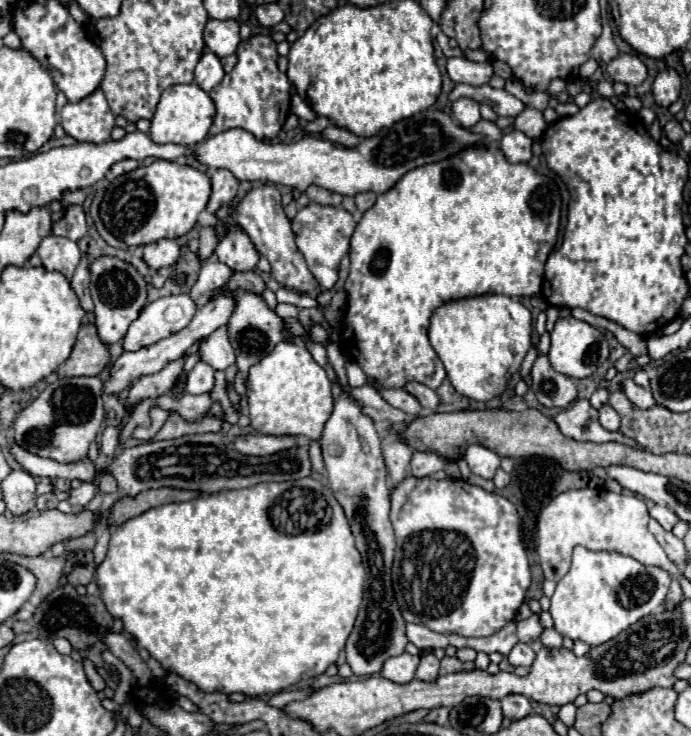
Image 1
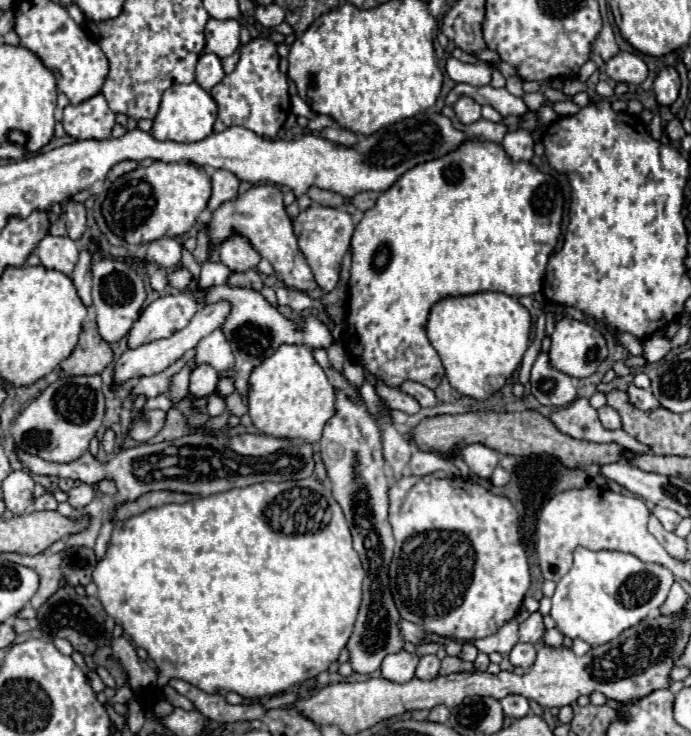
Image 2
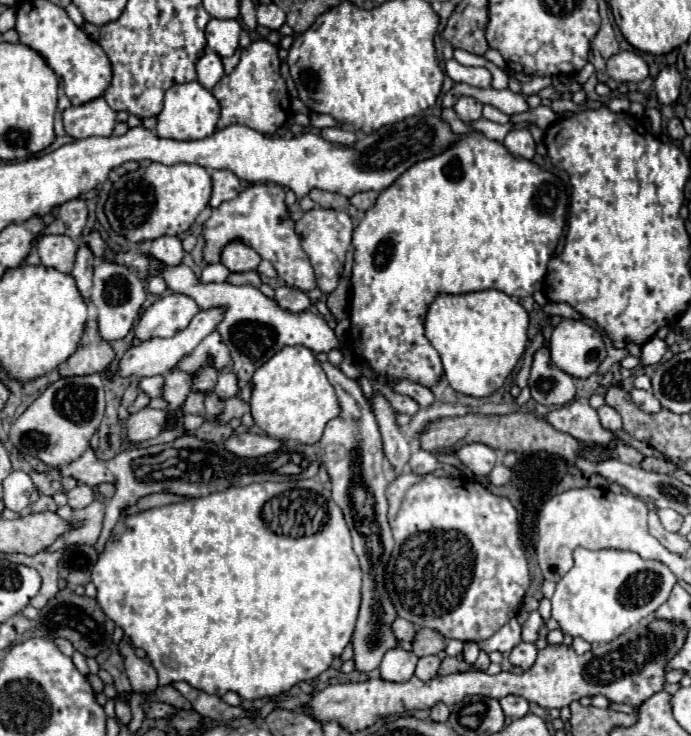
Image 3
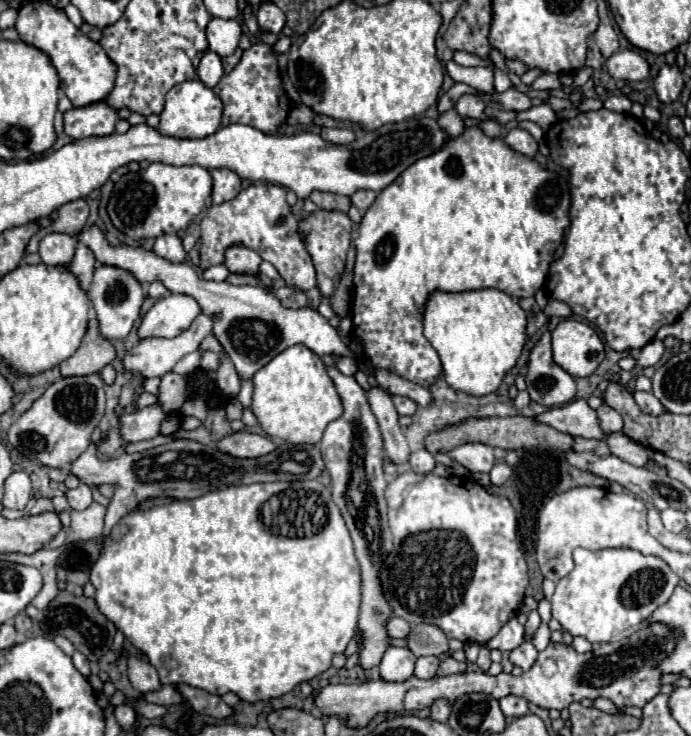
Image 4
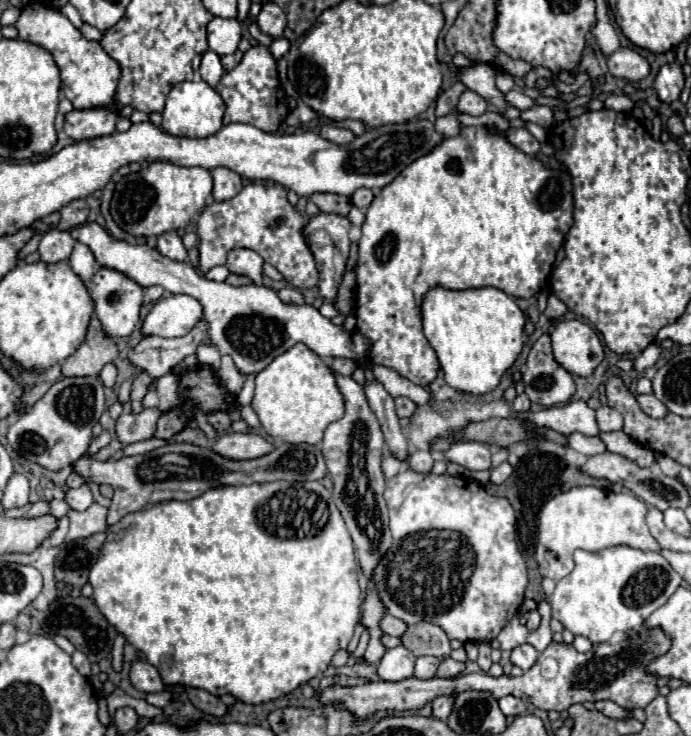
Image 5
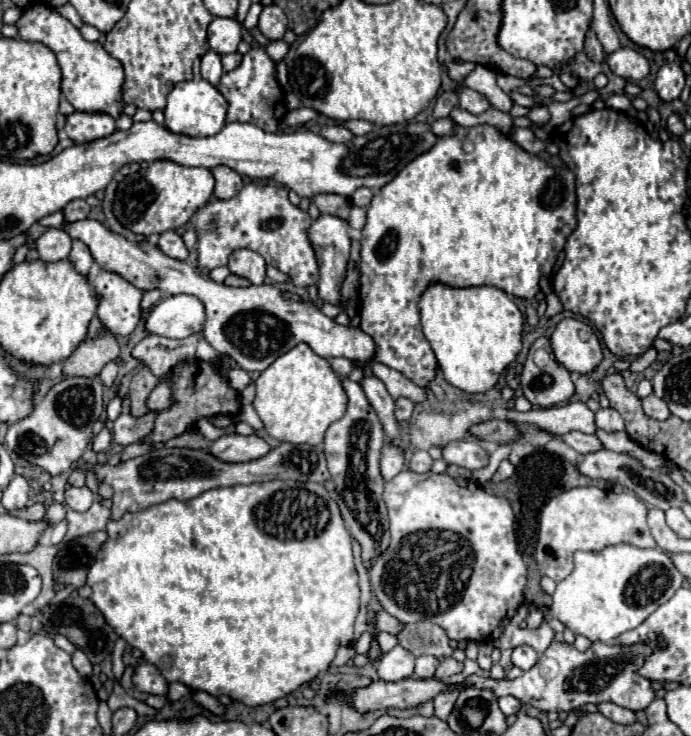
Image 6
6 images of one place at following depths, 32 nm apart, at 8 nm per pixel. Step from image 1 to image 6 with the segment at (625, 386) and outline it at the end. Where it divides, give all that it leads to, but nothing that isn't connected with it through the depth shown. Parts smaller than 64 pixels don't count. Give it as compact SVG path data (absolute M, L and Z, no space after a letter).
M654 394L642 398L642 408L644 408L644 414L650 416L650 418L656 418L656 420L666 420L670 416L668 412L668 406L664 404L664 400L656 398Z

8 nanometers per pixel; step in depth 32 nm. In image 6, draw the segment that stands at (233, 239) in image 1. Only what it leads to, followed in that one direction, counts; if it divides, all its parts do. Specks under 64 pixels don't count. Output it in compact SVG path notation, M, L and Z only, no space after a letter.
M234 250L228 258L228 268L236 276L248 278L252 284L264 284L266 278L266 262L254 250Z

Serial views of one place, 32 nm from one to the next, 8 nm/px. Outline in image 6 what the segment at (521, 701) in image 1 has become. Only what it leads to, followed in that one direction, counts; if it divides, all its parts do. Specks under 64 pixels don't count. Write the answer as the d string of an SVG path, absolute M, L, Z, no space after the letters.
M504 696L504 698L498 700L498 704L500 704L500 710L502 710L506 716L516 714L516 712L520 710L520 706L522 706L522 702L520 702L518 698L514 698L514 696Z

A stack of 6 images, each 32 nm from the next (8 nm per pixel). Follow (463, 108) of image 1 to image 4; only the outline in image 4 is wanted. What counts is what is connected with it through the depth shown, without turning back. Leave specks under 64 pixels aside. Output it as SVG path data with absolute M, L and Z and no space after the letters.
M466 94L456 102L456 112L460 118L480 118L484 114L484 108L486 104L472 94Z

